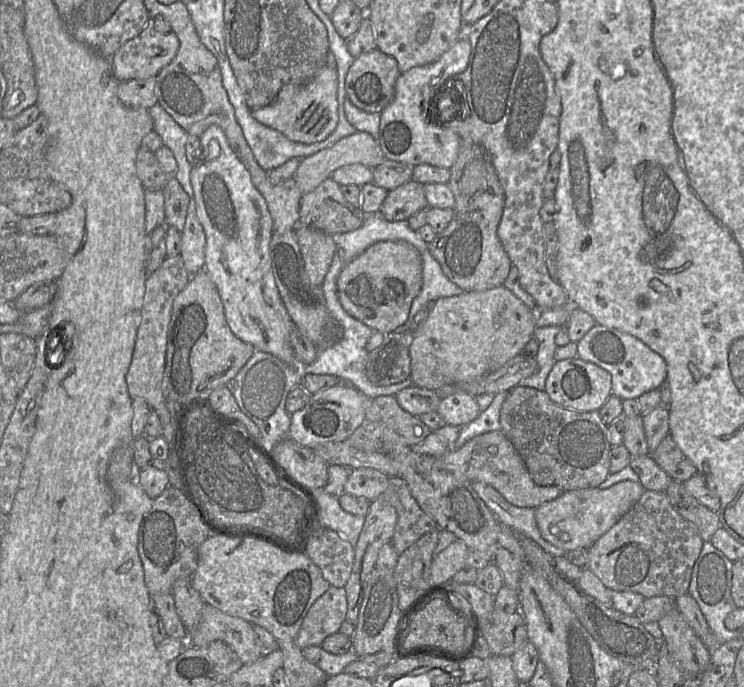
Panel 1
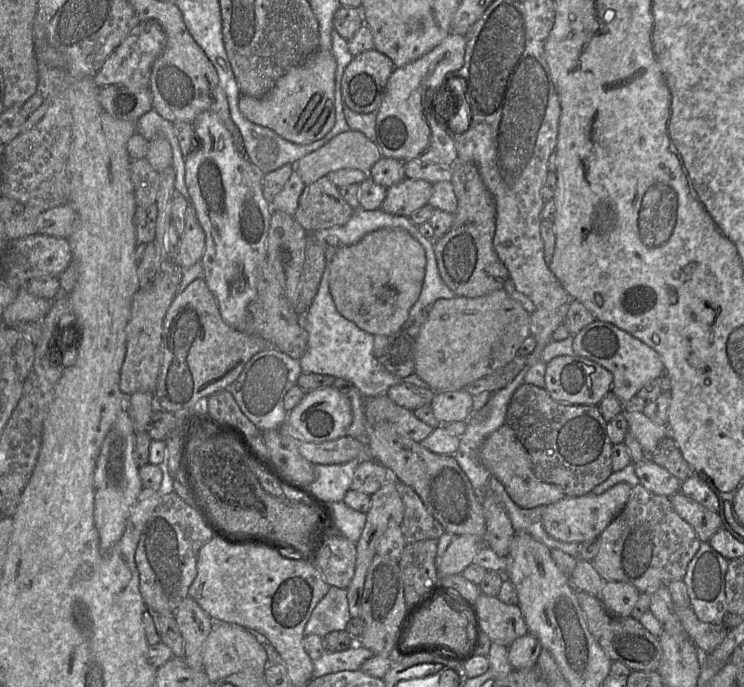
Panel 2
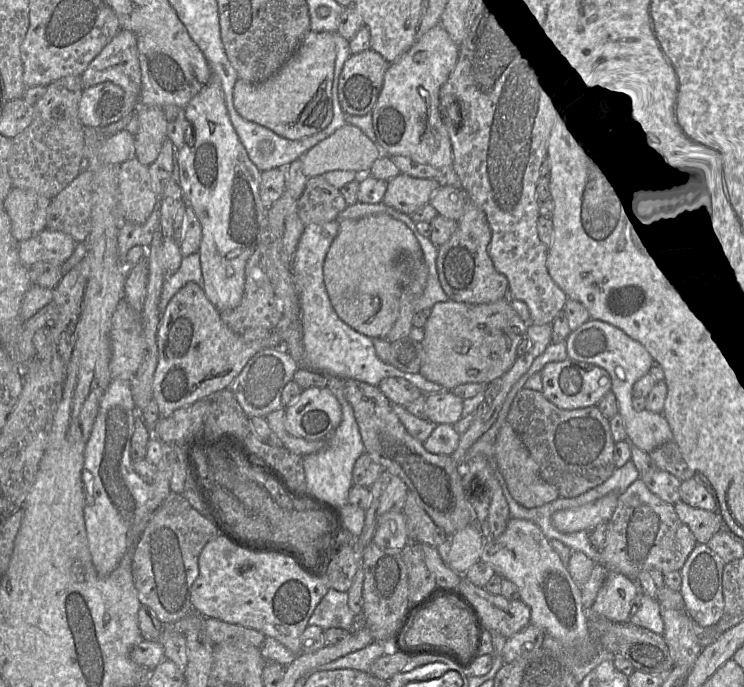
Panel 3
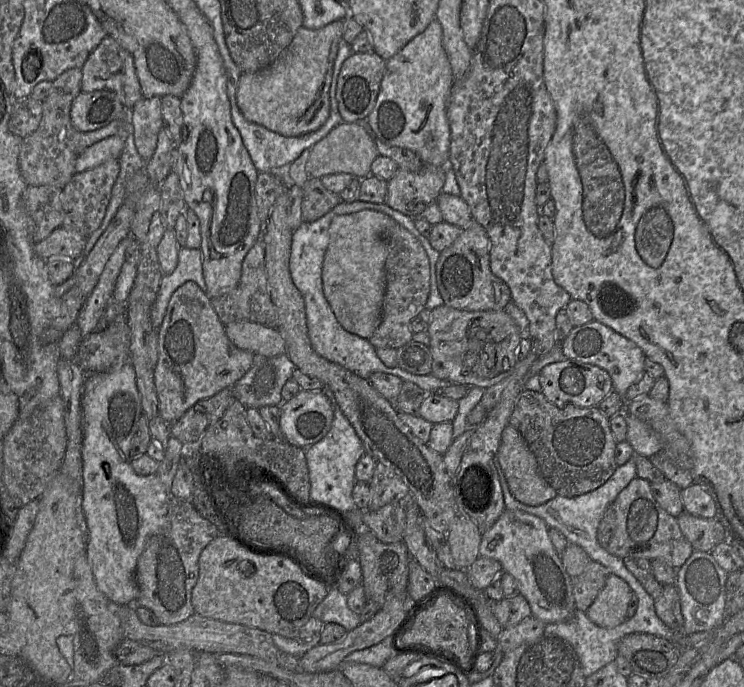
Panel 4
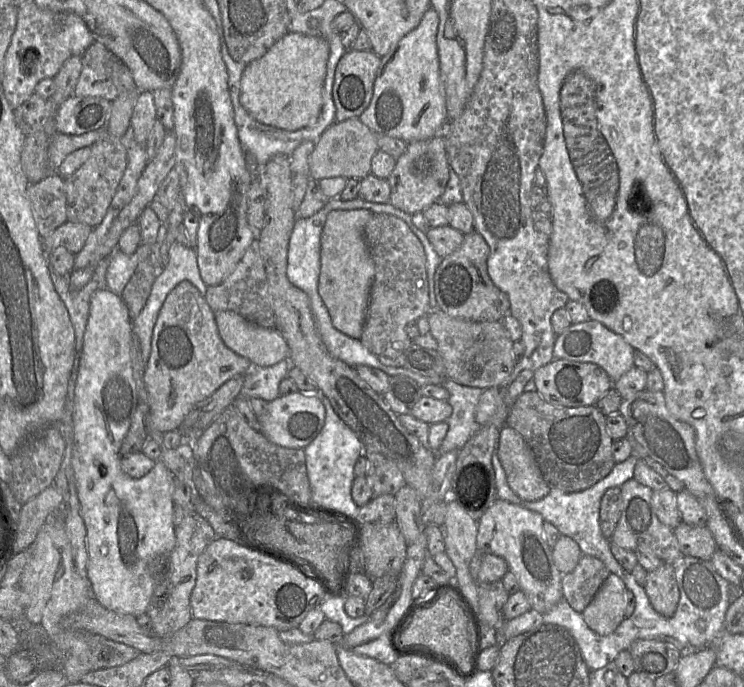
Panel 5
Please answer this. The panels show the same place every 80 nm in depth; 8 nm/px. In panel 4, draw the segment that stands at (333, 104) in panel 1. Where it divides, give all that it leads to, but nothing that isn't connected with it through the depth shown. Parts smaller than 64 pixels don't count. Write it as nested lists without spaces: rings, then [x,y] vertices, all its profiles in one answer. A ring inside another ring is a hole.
[[[344,20],[333,21],[317,30],[300,27],[288,47],[272,64],[254,73],[242,72],[238,81],[236,103],[243,116],[250,122],[288,137],[300,136],[319,129],[330,113],[329,90],[343,29]]]

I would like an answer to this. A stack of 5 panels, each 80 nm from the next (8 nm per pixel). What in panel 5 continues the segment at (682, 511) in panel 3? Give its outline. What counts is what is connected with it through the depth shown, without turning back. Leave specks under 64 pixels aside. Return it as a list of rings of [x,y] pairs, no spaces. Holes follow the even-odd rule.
[[[681,521],[674,529],[674,534],[684,556],[711,561],[716,543],[707,527],[692,526]]]

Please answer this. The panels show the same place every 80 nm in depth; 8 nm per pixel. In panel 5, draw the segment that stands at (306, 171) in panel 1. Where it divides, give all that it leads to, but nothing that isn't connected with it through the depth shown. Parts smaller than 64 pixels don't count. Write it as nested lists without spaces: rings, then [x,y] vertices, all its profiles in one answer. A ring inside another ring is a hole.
[[[359,118],[335,122],[315,141],[309,158],[309,176],[315,180],[342,176],[350,179],[363,179],[371,173],[371,160],[379,150],[376,134]]]

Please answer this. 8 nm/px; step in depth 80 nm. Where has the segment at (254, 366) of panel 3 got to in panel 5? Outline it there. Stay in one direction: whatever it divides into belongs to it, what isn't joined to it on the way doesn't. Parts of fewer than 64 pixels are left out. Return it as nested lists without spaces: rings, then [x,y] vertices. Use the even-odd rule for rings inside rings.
[[[287,359],[268,367],[252,367],[245,374],[239,396],[247,399],[260,398],[266,402],[275,400],[280,396],[279,384],[288,377],[290,367],[291,363]]]

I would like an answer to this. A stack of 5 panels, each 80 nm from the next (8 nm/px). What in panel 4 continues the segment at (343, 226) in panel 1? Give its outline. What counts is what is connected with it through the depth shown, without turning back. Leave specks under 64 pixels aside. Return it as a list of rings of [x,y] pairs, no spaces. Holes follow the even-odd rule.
[[[309,177],[303,187],[301,205],[303,222],[313,222],[342,202],[339,194],[327,190],[321,178]]]

